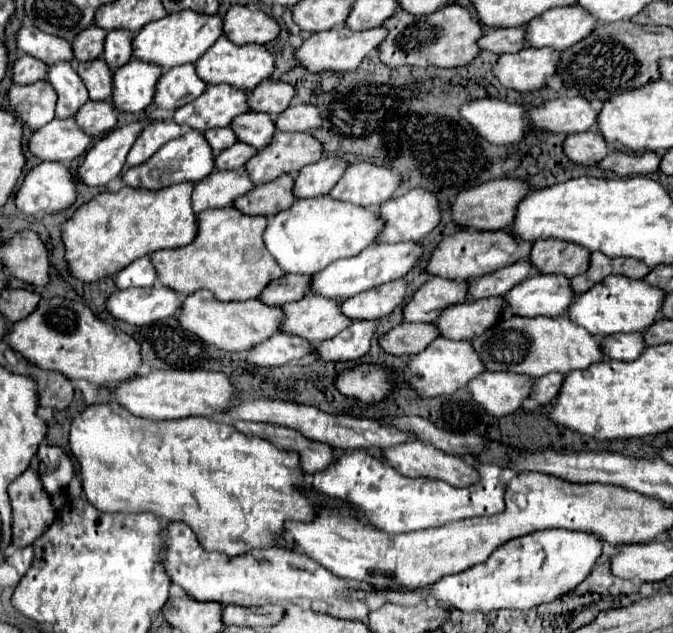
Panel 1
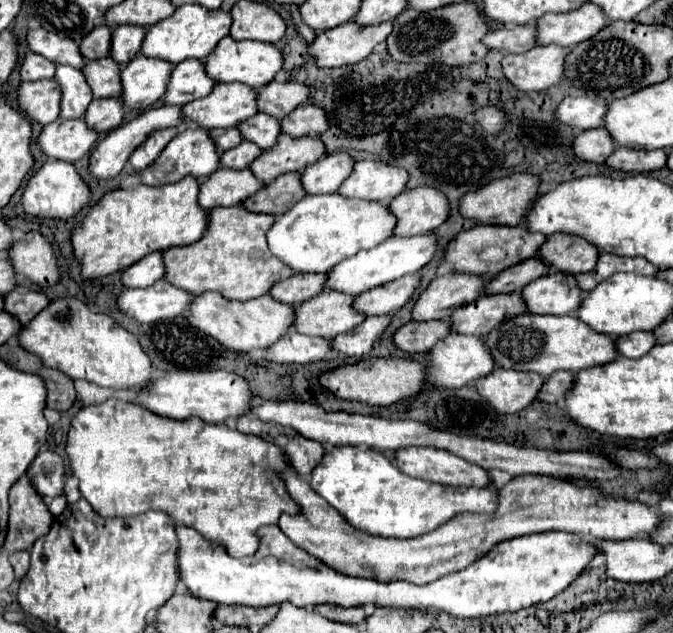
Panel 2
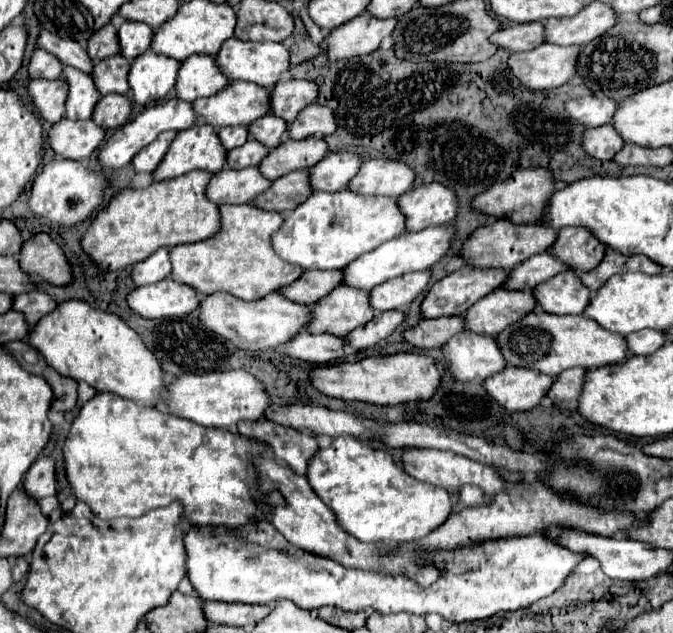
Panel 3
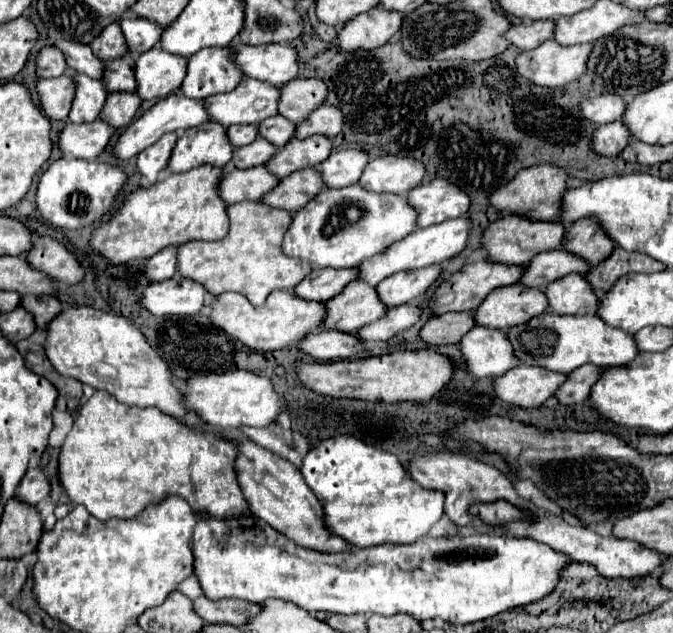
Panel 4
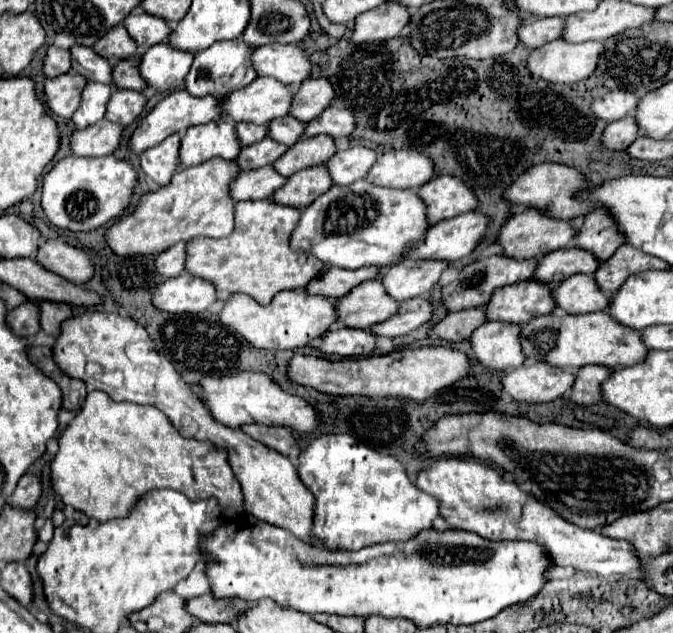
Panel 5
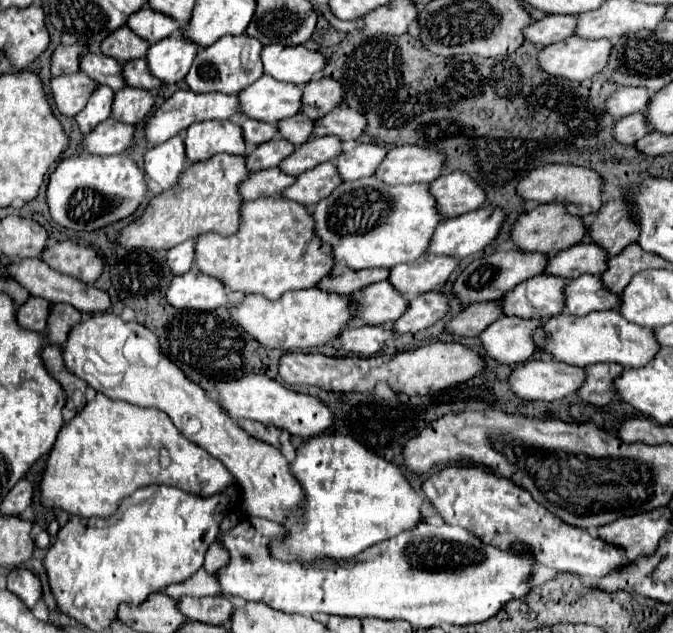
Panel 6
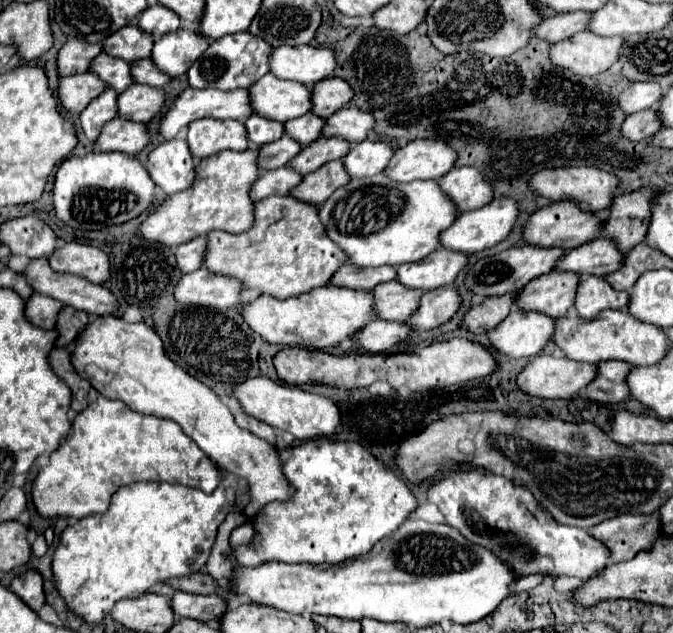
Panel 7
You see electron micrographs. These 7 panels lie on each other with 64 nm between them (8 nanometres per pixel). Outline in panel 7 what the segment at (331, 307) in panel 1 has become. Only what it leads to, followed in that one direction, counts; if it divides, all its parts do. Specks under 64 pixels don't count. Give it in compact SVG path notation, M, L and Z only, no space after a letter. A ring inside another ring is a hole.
M396 280L378 284L372 290L374 316L380 320L404 322L406 318L410 318L412 312L416 312L420 296L422 296L422 292L402 288L402 284L398 284Z

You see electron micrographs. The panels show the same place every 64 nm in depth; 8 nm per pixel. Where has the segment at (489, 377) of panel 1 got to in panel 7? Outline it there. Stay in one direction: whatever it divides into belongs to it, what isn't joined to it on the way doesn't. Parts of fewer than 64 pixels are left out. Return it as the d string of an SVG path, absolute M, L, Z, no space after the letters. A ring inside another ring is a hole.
M534 356L518 374L518 388L536 398L572 398L580 394L586 384L596 376L596 366L578 364L566 358Z

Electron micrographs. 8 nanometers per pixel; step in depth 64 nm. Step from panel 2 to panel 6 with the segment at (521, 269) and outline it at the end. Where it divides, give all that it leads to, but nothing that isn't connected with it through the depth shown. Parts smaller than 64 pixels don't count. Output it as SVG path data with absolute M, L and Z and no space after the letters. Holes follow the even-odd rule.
M582 242L576 246L570 246L558 254L554 254L548 264L544 274L548 276L560 276L564 280L572 280L574 276L580 274L594 274L598 276L600 272L606 270L606 252L590 242Z

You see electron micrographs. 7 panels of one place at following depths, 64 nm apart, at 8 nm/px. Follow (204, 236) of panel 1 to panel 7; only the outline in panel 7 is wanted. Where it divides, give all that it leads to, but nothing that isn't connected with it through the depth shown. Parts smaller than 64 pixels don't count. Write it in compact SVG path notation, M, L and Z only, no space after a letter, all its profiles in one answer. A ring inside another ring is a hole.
M268 196L266 200L254 202L254 224L248 232L210 232L206 238L206 270L236 278L244 288L252 288L280 300L326 286L330 274L346 262L346 256L342 256L338 246L322 232L318 210L292 196Z

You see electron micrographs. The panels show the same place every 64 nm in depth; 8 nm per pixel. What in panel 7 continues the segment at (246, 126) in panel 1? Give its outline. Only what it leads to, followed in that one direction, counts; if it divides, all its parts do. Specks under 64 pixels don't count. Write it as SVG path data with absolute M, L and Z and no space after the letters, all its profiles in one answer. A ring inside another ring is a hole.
M308 112L308 114L302 114L302 116L294 118L294 120L284 122L284 132L286 132L292 140L296 140L298 144L306 146L306 144L314 142L314 140L320 136L322 124L324 124L322 118L318 118L318 116L314 116L312 112Z

